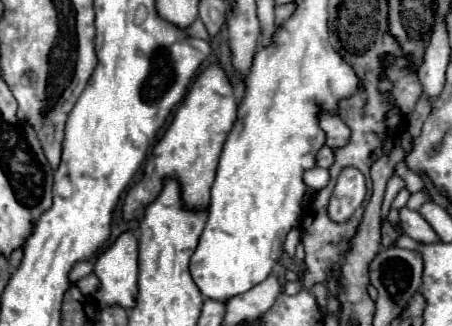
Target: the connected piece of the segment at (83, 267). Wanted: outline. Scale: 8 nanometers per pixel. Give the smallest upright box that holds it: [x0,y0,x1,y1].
[70,261,94,283]

